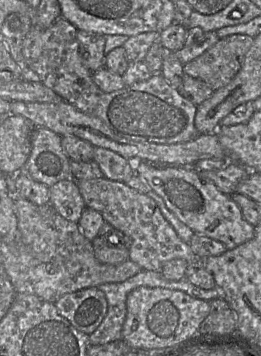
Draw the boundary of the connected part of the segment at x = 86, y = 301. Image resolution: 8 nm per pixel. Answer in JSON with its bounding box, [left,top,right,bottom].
[54,287,108,335]

